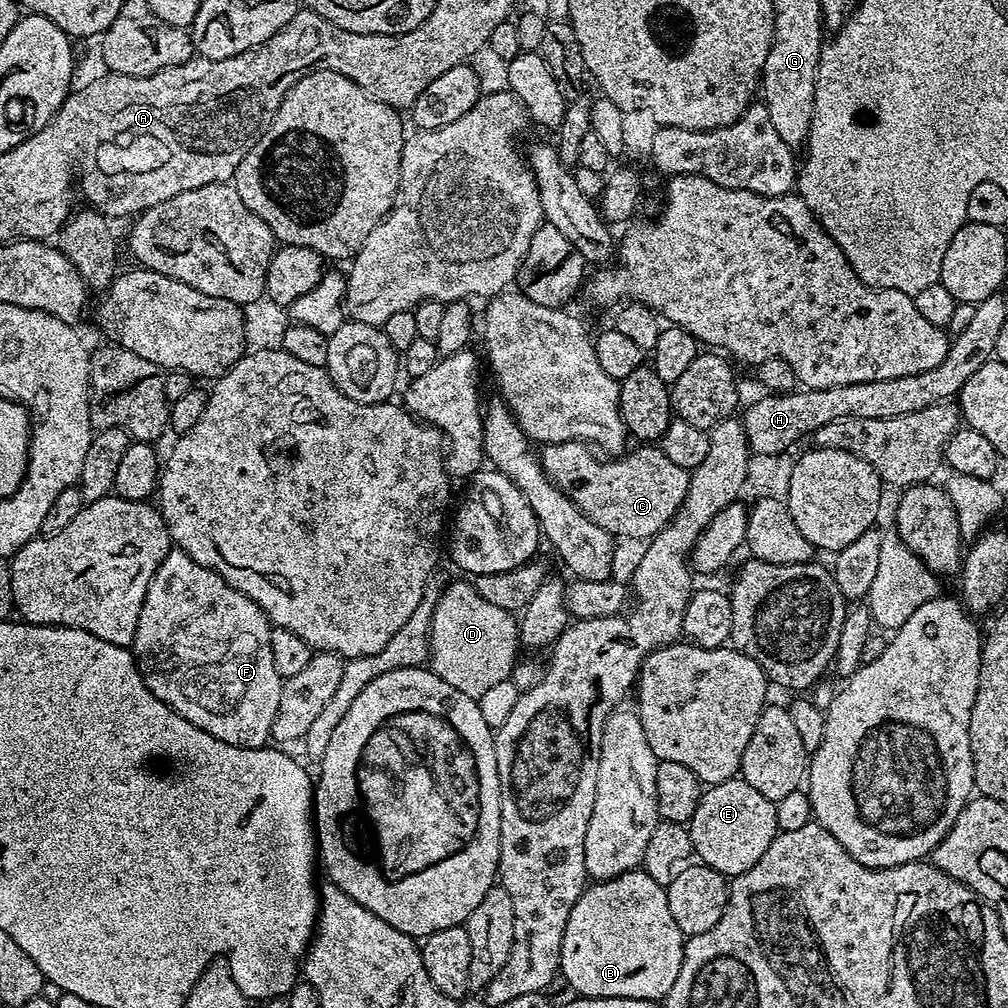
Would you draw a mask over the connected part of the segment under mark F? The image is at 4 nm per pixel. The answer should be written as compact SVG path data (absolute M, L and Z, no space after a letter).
M170 550L146 590L130 651L149 690L186 722L194 722L230 746L262 748L269 743L284 685L270 654L273 627L259 606L234 590L213 568L198 566L185 552Z

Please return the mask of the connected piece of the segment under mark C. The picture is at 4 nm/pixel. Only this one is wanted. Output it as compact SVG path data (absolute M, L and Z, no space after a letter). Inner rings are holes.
M567 440L561 444L546 444L539 449L538 455L544 473L549 476L566 495L602 530L606 530L613 538L625 536L628 540L647 542L657 536L668 523L676 517L676 511L682 506L688 489L689 469L674 466L670 458L659 446L636 446L636 449L625 451L619 458L604 458L599 460L597 453L585 441Z

